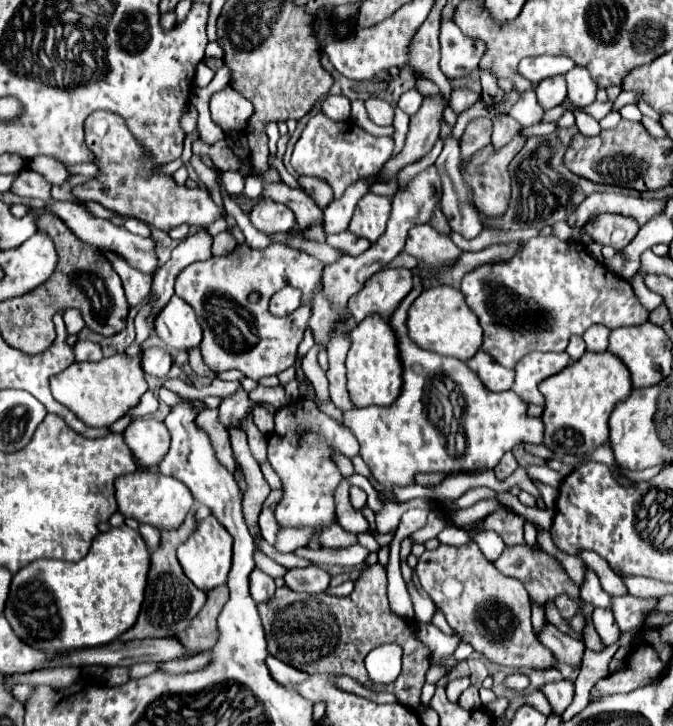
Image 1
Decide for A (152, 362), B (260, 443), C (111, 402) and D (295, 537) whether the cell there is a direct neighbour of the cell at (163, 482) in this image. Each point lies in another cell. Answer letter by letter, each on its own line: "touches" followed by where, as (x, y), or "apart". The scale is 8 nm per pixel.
A: apart
B: apart
C: apart
D: apart

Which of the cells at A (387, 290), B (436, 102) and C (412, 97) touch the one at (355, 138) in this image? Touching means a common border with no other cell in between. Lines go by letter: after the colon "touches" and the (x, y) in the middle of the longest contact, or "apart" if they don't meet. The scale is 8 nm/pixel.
A: apart
B: touches (385, 163)
C: apart

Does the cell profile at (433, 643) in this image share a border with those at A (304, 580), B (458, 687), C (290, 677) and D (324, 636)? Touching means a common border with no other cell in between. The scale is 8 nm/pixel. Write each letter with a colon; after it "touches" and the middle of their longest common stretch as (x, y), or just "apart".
A: apart
B: apart
C: apart
D: touches (422, 643)

